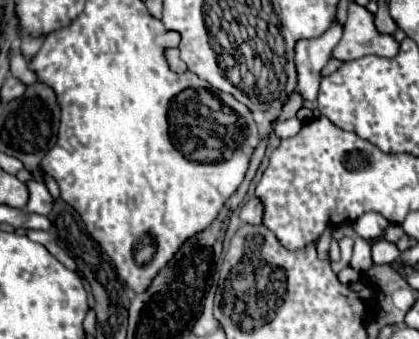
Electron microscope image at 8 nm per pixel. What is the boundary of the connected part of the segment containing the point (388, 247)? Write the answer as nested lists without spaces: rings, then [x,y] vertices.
[[[379,240],[373,244],[373,264],[395,264],[401,256],[401,250],[387,240]]]

